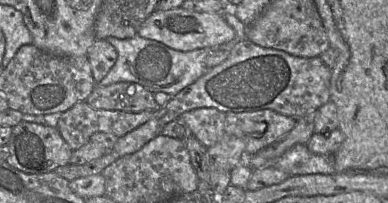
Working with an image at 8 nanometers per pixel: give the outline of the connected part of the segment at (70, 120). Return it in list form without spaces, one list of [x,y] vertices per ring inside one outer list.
[[[80,101],[61,113],[57,129],[74,151],[88,143],[94,133],[111,133],[119,138],[141,126],[153,116],[154,111],[148,110],[132,113],[93,109],[86,101]]]

